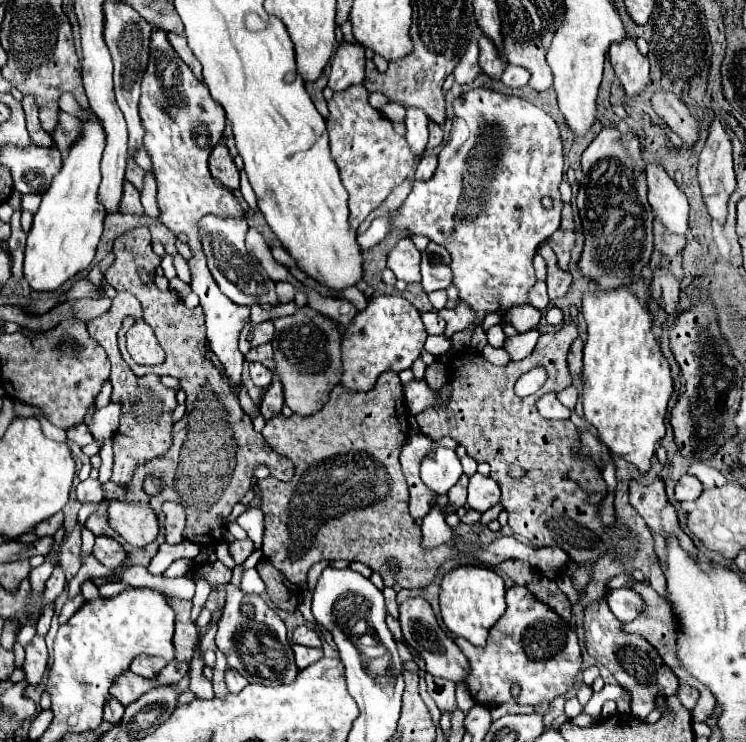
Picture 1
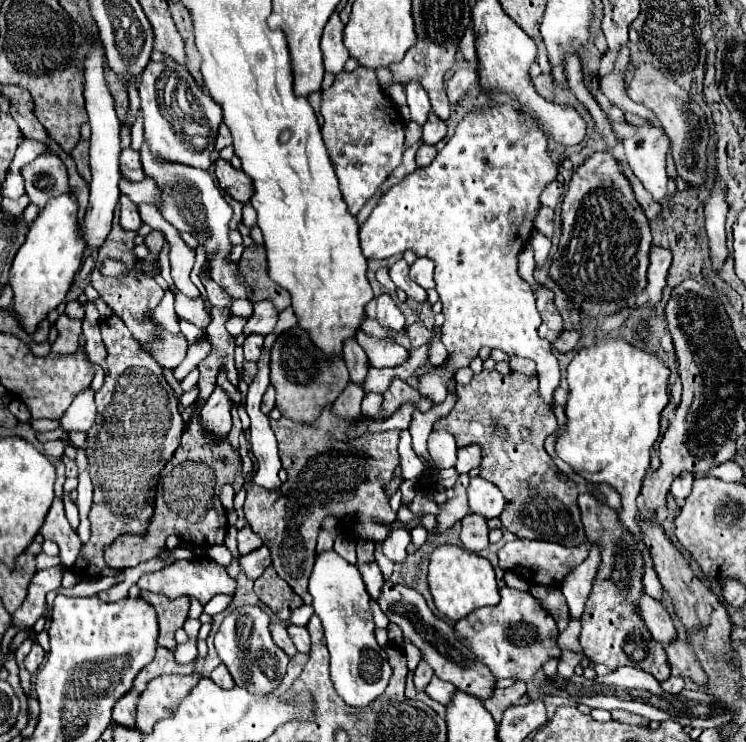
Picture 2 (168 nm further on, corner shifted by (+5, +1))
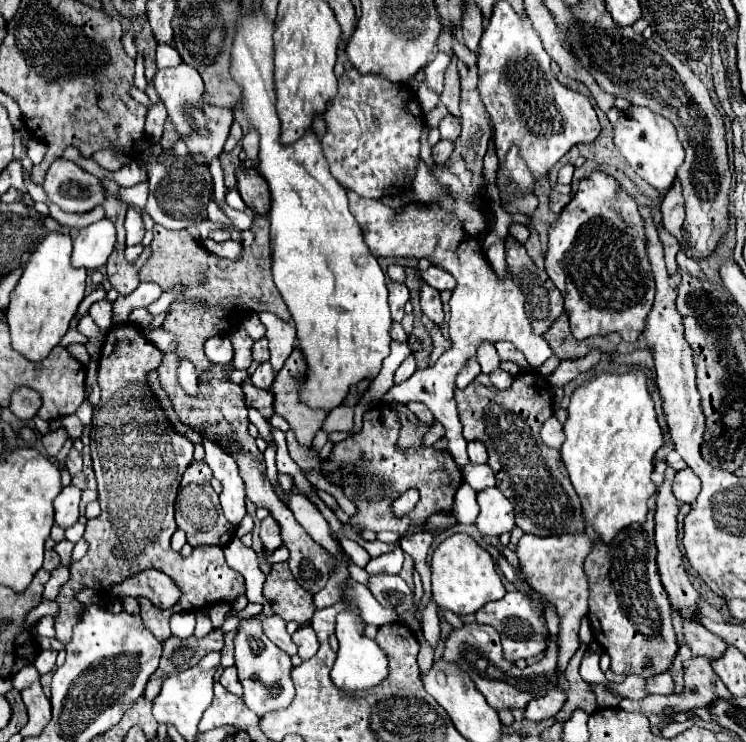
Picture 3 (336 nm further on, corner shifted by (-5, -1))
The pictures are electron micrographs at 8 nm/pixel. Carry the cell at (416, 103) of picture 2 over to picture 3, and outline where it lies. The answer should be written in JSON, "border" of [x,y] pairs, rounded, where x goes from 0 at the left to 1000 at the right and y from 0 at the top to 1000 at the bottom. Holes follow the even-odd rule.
{"border":[[[590,69],[590,71],[584,71],[584,74],[579,77],[579,82],[571,88],[574,112],[576,112],[576,117],[579,117],[582,123],[587,123],[587,125],[592,125],[592,117],[595,117],[595,96],[598,96],[601,85],[606,82],[606,77],[609,77],[606,69],[603,69],[603,71]]]}

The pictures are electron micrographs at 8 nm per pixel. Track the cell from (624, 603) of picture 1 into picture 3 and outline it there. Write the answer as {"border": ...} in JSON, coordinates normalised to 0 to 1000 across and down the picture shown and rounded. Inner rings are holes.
{"border":[[[917,840],[917,848],[909,864],[920,869],[930,885],[946,885],[952,891],[962,888],[971,880],[971,872],[976,872],[976,867],[968,858],[952,853],[938,840]]]}

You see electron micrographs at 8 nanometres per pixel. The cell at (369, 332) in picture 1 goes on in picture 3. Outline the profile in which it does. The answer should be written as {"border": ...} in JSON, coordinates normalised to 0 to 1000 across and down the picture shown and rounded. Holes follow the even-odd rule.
{"border":[[[520,379],[520,395],[523,395],[523,419],[525,419],[525,430],[531,435],[539,433],[542,427],[542,411],[547,406],[547,387],[542,381],[528,381]]]}

